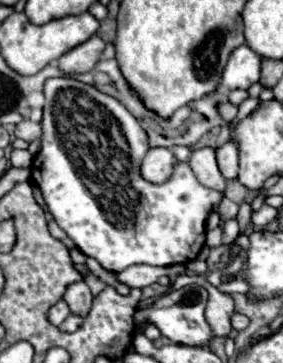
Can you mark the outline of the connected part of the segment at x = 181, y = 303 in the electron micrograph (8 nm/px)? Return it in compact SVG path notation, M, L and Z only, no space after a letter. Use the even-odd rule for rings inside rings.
M184 286L182 290L174 290L172 294L160 298L152 308L148 310L136 310L134 312L134 322L140 324L142 320L152 322L160 328L162 336L166 336L168 340L176 342L176 344L184 344L184 346L210 346L214 336L212 336L212 328L204 318L204 308L208 302L208 292L202 286Z

